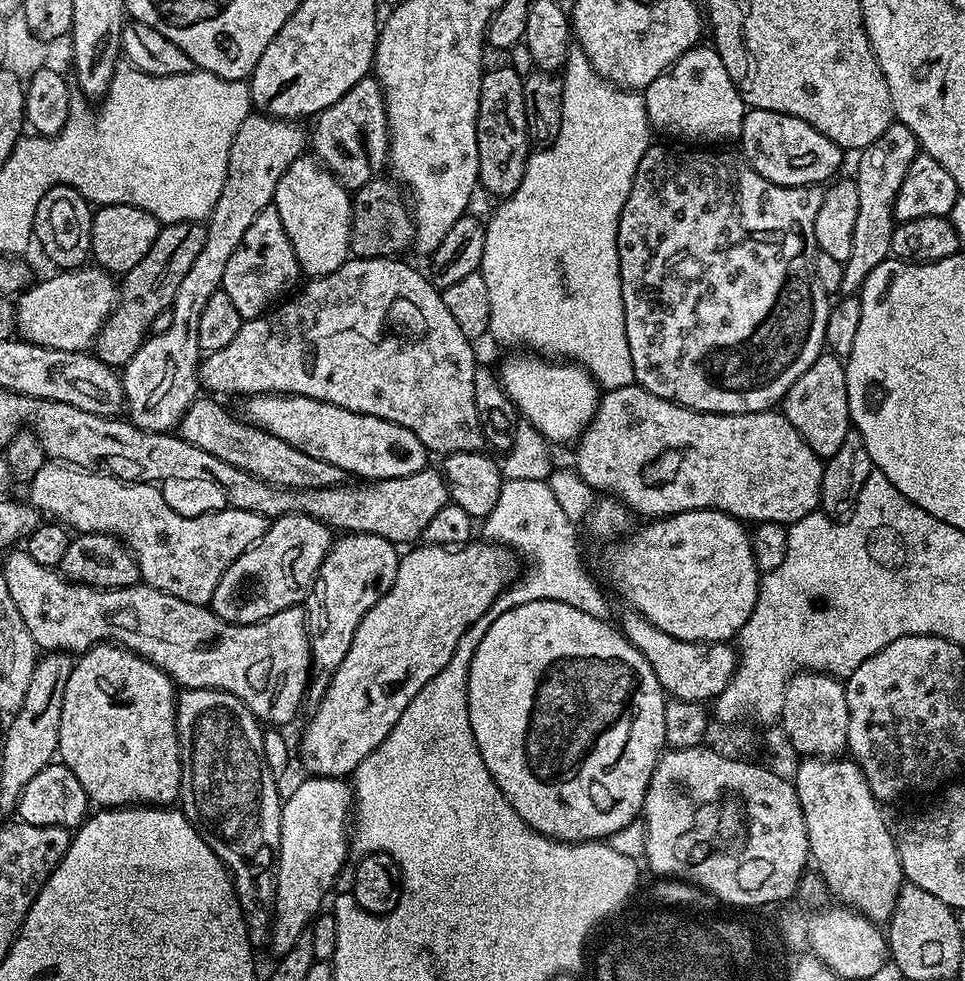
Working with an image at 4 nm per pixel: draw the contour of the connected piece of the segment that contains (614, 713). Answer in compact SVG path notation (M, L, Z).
M549 600L526 602L494 618L494 626L486 630L470 662L468 679L470 730L474 730L474 742L478 742L478 750L482 762L486 762L486 770L490 770L498 790L502 790L502 794L512 803L514 810L518 810L520 817L535 832L541 832L552 840L562 840L566 844L578 844L586 840L600 842L605 838L612 838L608 836L622 831L635 816L637 819L644 806L644 795L654 774L654 766L659 762L660 754L666 748L664 688L658 682L650 662L646 662L643 654L624 637L619 627L612 625L611 628L610 625L608 620L599 620L590 614L582 614L582 610L574 610L574 606L566 606L566 602Z

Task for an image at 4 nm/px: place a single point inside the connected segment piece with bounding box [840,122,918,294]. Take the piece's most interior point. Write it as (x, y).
(881, 166)

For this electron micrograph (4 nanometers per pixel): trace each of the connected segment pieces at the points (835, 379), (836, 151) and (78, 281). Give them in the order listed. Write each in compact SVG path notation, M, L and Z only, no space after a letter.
M825 350L812 365L790 386L790 390L782 401L784 417L798 430L800 437L814 450L814 454L827 458L838 454L842 441L852 428L850 406L846 398L845 361L839 356L833 356Z
M748 108L745 111L738 137L739 144L743 159L747 160L755 172L762 174L762 178L791 188L820 186L831 181L837 175L835 172L839 170L845 156L837 144L818 134L814 126L790 114L778 114L774 110L757 108Z
M85 266L71 270L60 270L57 276L48 276L44 281L33 283L15 297L16 327L19 339L32 344L40 344L50 350L83 352L93 347L96 335L104 329L109 314L116 308L118 284L113 273L99 266Z

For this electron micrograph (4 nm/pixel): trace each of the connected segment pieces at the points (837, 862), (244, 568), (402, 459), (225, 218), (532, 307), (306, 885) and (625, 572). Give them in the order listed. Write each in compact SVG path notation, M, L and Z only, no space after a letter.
M804 758L799 762L801 764L796 768L794 783L806 822L811 863L824 879L825 889L831 895L833 892L841 905L859 912L877 926L883 925L892 917L896 899L906 881L895 835L891 831L888 833L888 824L880 813L881 805L876 795L870 790L856 761L851 758Z
M297 512L275 517L264 537L247 548L214 586L212 613L231 624L253 624L307 601L333 539L333 529L320 520Z
M265 394L247 397L243 404L242 416L249 424L290 442L302 454L322 458L322 462L330 462L330 466L338 466L349 477L364 482L406 478L406 474L418 474L418 470L430 464L430 453L422 438L414 430L406 430L406 426L398 426L386 418L358 414L305 396Z
M250 114L244 119L242 126L238 126L238 134L234 134L234 142L230 146L228 173L222 186L222 194L218 194L218 202L206 221L206 246L202 246L202 251L199 252L198 258L194 258L182 286L178 286L178 294L174 294L171 306L174 318L171 327L149 335L134 354L134 358L130 358L130 362L122 368L124 403L127 411L132 411L130 413L132 423L137 424L142 430L172 432L184 417L184 411L198 399L199 392L196 391L201 391L202 388L200 382L202 353L198 340L198 321L202 319L202 309L206 307L206 302L210 302L210 294L221 291L222 274L226 274L226 262L230 262L230 254L238 250L238 242L242 242L250 222L254 222L254 218L258 218L258 214L262 214L262 210L272 204L274 190L282 174L286 174L288 167L299 156L305 155L306 132L303 132L300 126L294 120L263 114Z
M573 46L568 52L568 57L562 69L562 126L558 130L558 138L554 138L554 142L550 145L541 147L539 150L533 151L528 157L528 165L524 171L522 178L522 186L518 186L518 190L514 190L512 196L503 197L499 201L500 204L492 212L492 217L487 217L486 227L484 233L486 234L486 246L482 250L482 262L480 263L480 273L482 278L486 281L486 287L490 294L490 326L488 327L488 336L491 339L496 339L500 344L516 344L512 346L519 346L524 350L531 350L533 353L539 354L545 358L563 358L565 361L579 364L580 367L585 368L586 371L592 375L596 383L600 385L601 389L613 392L622 386L630 386L636 383L636 375L634 374L634 362L630 362L630 342L626 342L626 318L624 317L624 307L622 306L622 282L620 281L620 267L618 266L618 222L622 214L622 206L626 206L626 198L630 198L630 186L634 182L634 174L638 170L638 162L642 162L642 154L646 154L646 150L650 146L650 141L653 139L654 129L648 122L648 115L646 114L646 106L644 105L644 97L639 91L620 88L616 84L611 84L606 78L602 78L594 70L594 66L588 60L588 55L583 52L579 46Z
M309 775L308 780L304 780L292 793L283 797L280 805L280 851L276 853L276 909L272 911L272 923L268 933L267 947L272 948L273 957L279 958L286 955L290 950L294 950L294 946L298 942L298 938L302 938L304 932L309 931L310 925L317 916L321 915L320 908L329 899L328 891L336 884L336 879L340 876L340 871L344 868L344 863L348 860L348 852L350 853L350 817L354 812L354 797L352 794L351 783L347 779L337 778L335 776L313 776Z
M712 508L679 512L645 524L645 528L637 527L631 534L609 543L612 545L600 556L605 578L628 603L627 607L646 617L658 630L686 642L719 644L739 637L746 618L754 610L762 579L749 529L744 529L747 527L736 517Z

